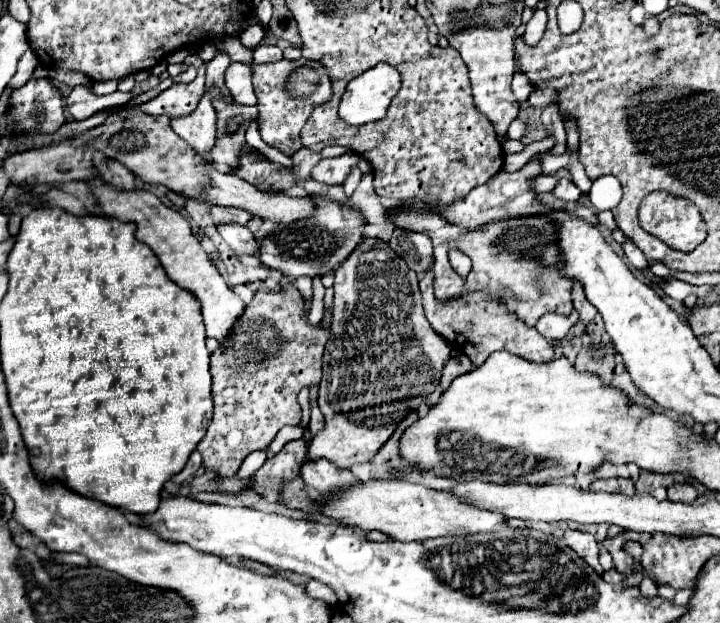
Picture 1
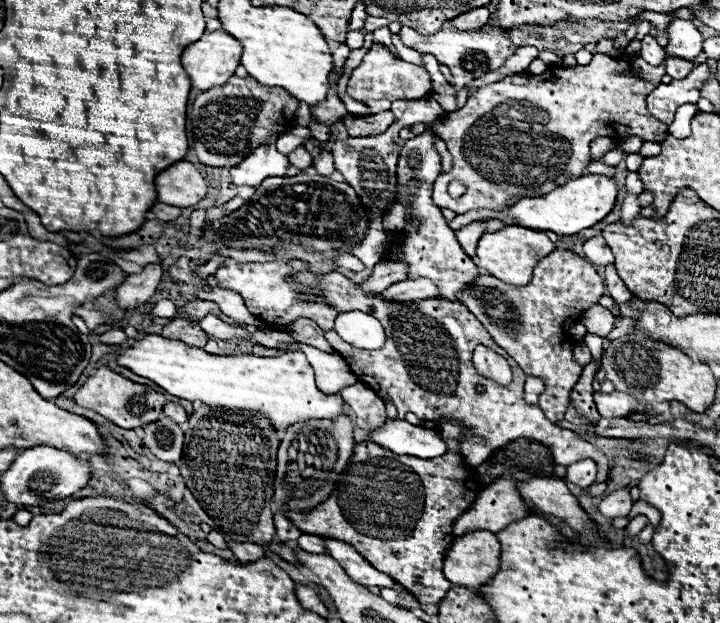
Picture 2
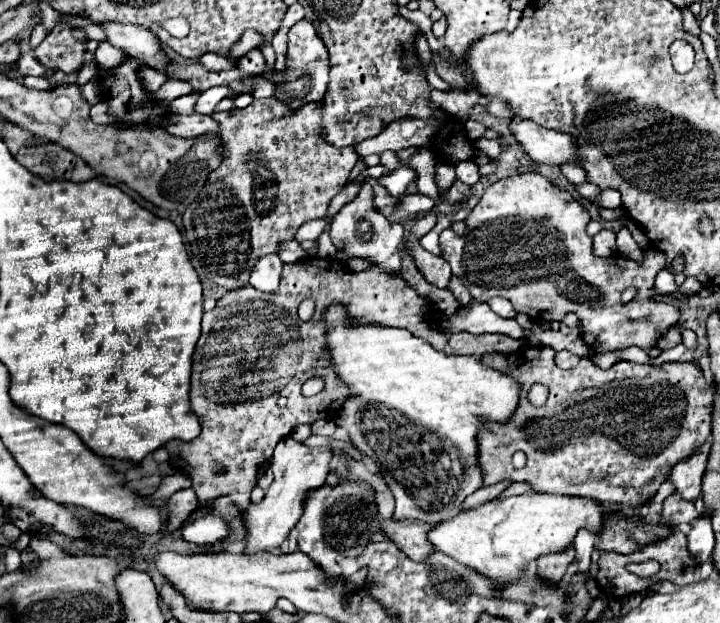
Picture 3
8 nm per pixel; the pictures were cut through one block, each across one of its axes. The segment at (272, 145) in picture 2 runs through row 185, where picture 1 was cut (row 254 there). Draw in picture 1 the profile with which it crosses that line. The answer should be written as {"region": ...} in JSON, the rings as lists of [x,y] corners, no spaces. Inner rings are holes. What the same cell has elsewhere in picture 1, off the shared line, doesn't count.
{"region":[[[218,226],[220,236],[226,240],[226,244],[234,250],[236,256],[260,256],[260,238],[256,238],[248,228],[244,226]]]}

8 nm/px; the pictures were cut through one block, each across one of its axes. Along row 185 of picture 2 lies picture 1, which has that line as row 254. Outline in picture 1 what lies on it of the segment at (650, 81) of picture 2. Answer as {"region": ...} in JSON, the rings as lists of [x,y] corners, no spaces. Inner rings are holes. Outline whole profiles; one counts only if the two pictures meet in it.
{"region":[[[414,204],[410,206],[412,212],[400,210],[400,206],[390,208],[386,212],[386,220],[398,228],[430,236],[434,244],[434,294],[438,300],[454,300],[472,292],[498,294],[506,304],[506,310],[516,314],[528,326],[534,326],[538,318],[548,312],[562,316],[570,316],[574,312],[574,282],[570,278],[564,278],[564,254],[560,254],[556,242],[556,222],[552,222],[550,218],[506,218],[500,222],[490,222],[480,230],[462,232],[460,226],[444,222],[440,214],[432,214],[432,210],[428,208],[416,208]],[[450,248],[460,250],[472,260],[472,270],[468,272],[468,276],[458,276],[450,266]]]}

